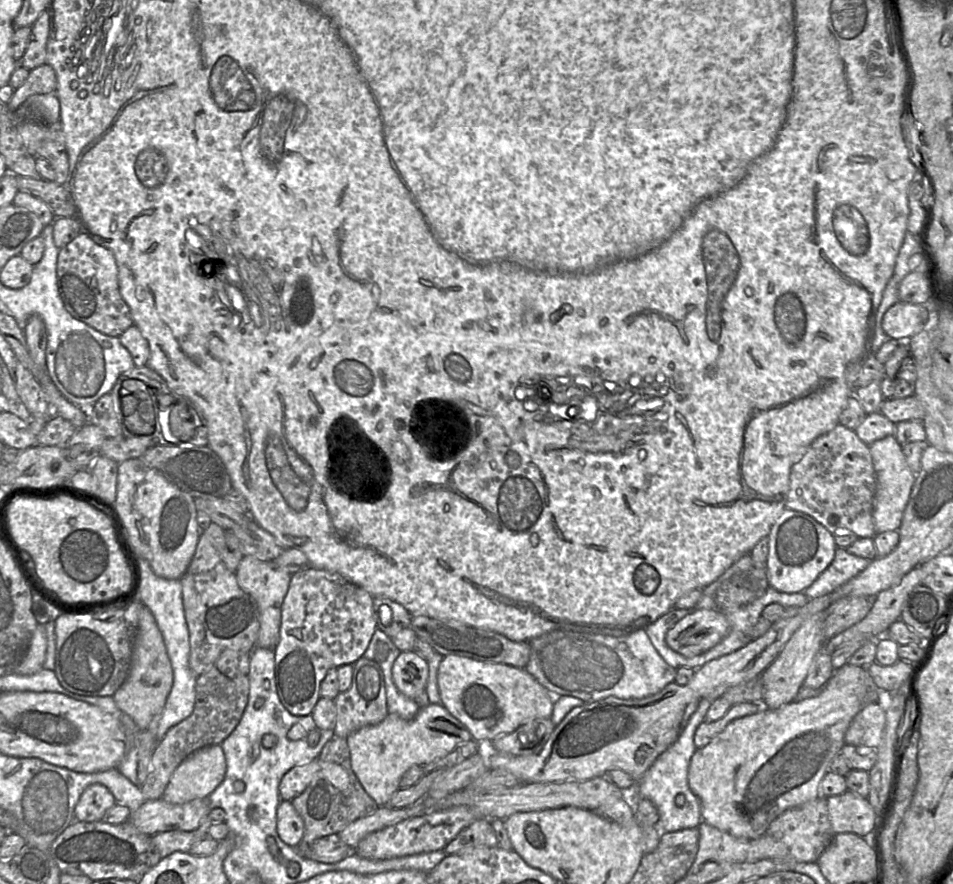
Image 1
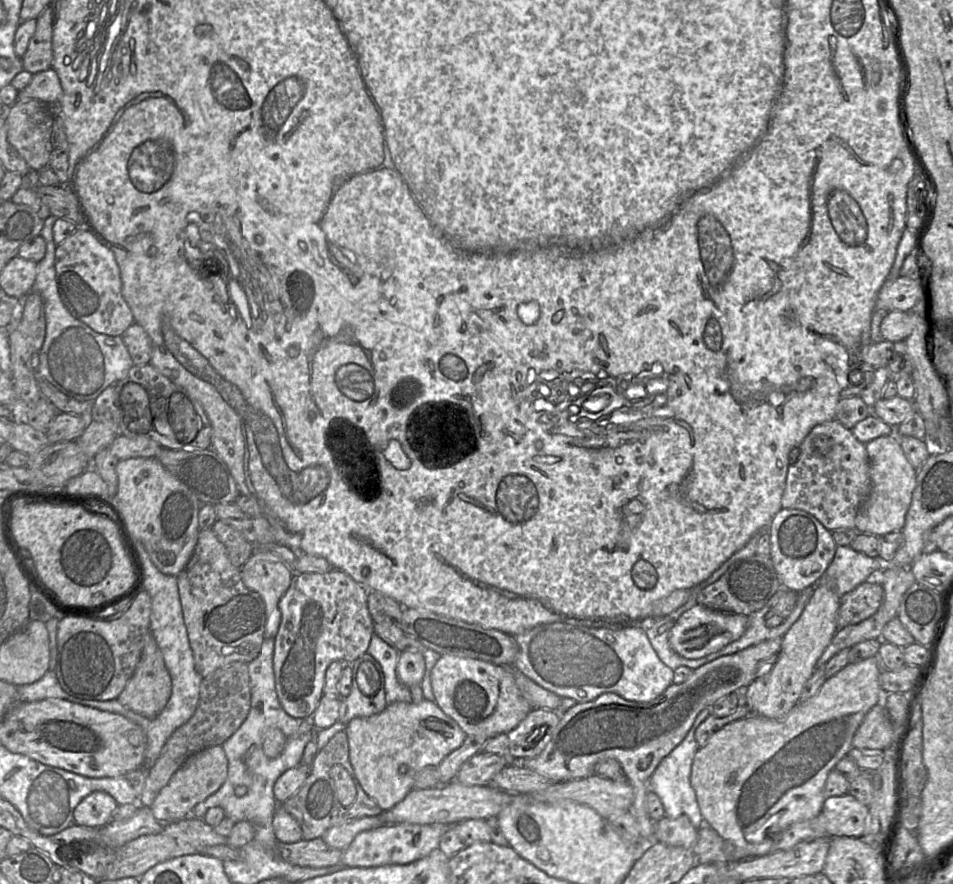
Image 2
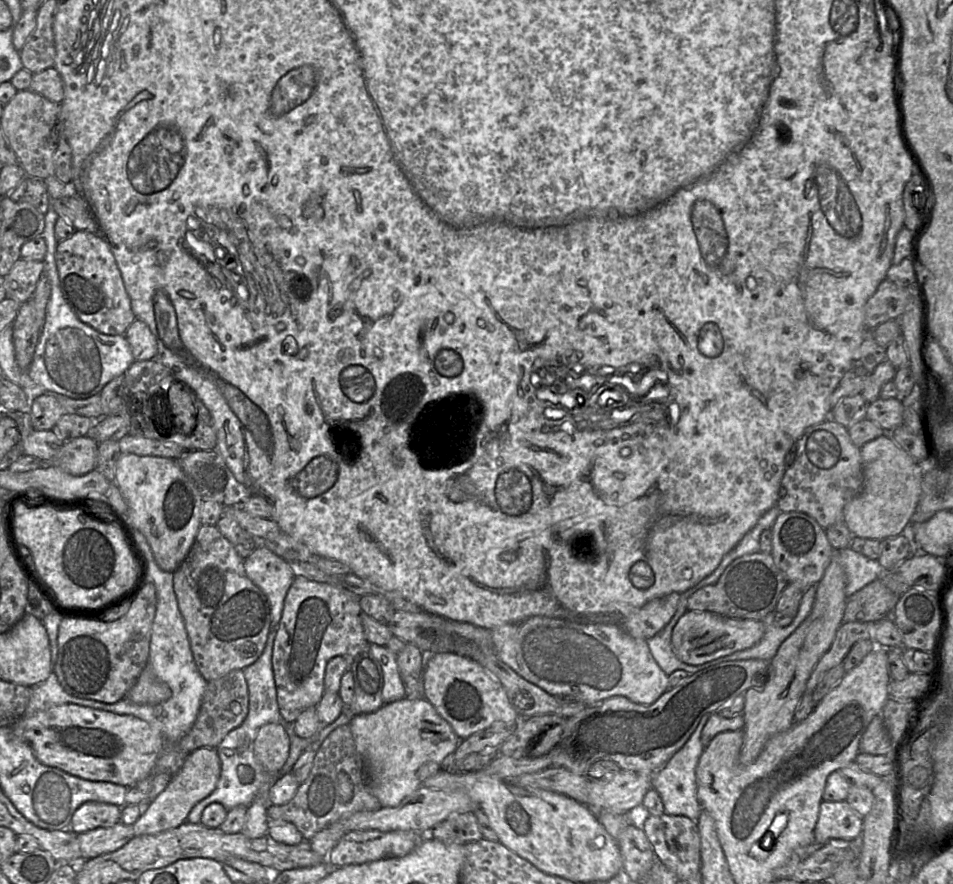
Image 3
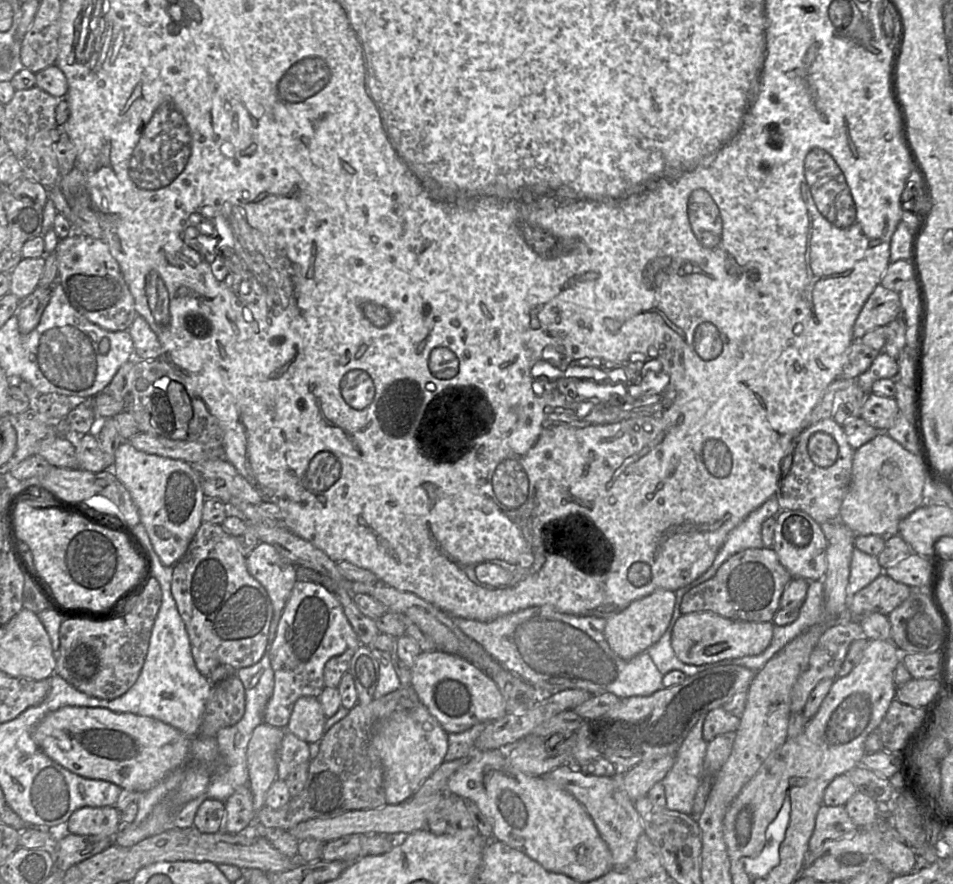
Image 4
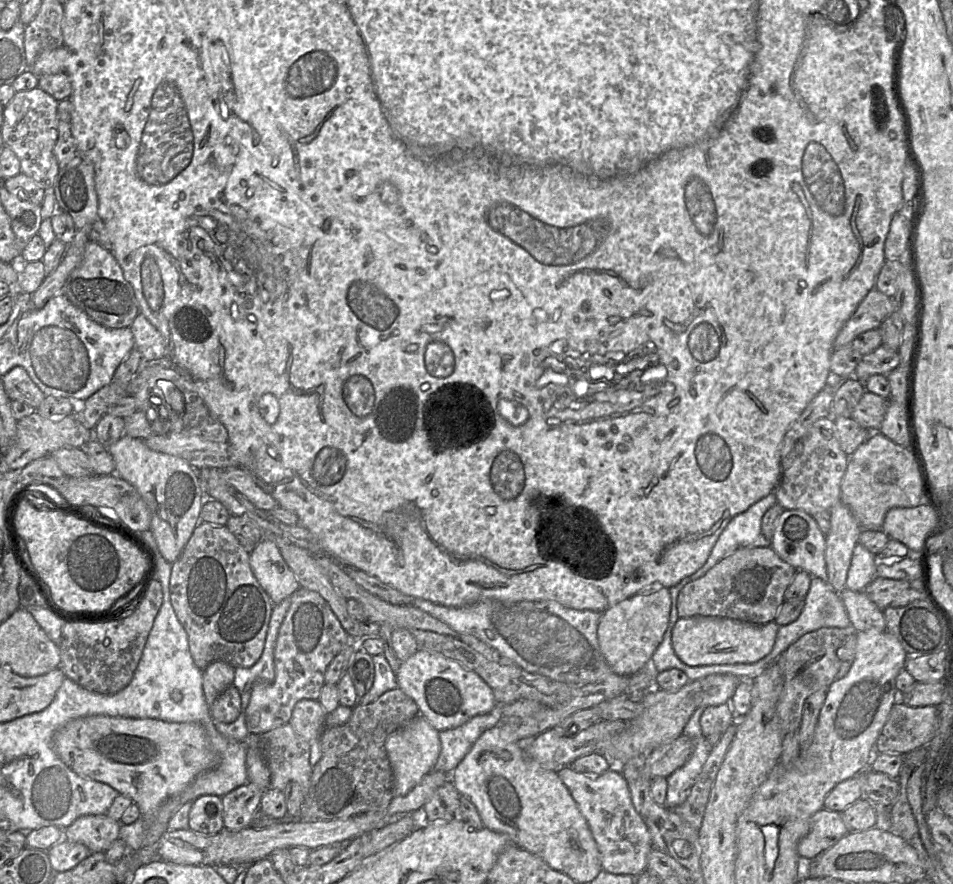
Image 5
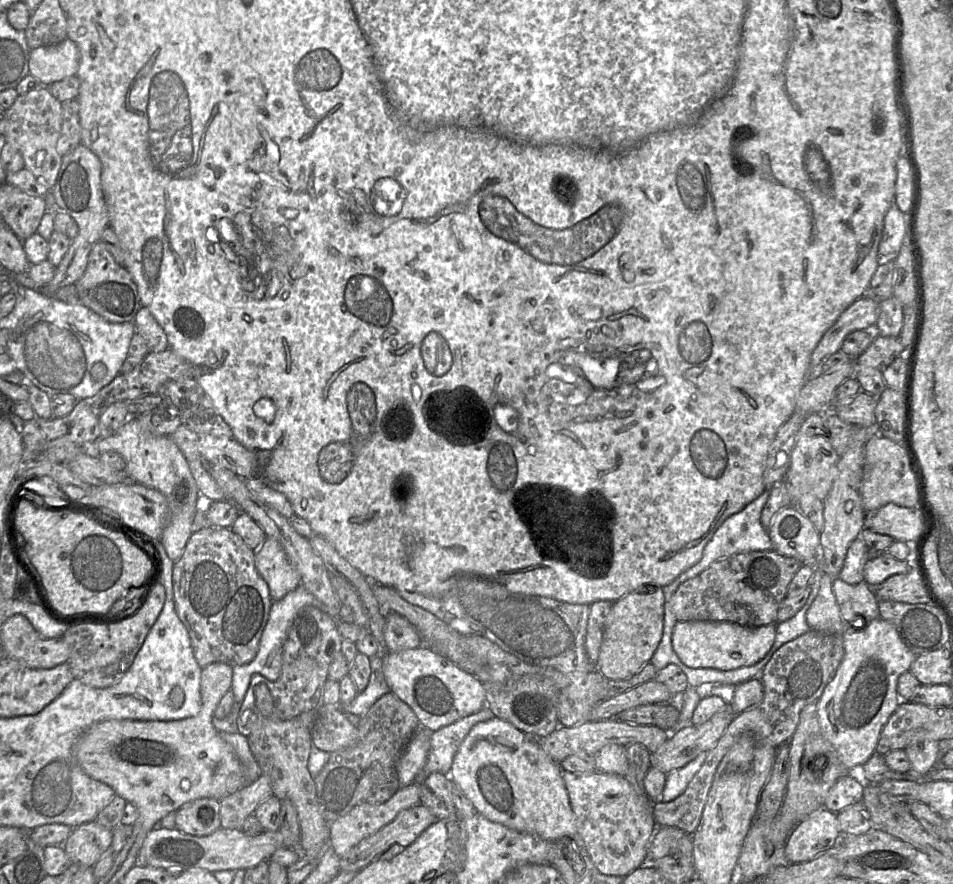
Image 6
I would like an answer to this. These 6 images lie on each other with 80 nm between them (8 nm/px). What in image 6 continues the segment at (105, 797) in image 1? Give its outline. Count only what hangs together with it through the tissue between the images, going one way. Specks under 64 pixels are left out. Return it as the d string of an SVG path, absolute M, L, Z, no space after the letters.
M93 820L74 828L62 847L72 863L93 867L110 848L112 839L112 830Z

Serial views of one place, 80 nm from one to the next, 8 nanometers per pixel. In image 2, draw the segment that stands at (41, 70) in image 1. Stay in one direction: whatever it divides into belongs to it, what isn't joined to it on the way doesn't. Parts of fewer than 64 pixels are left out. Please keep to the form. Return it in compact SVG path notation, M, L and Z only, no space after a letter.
M53 68L33 75L31 82L18 92L17 101L37 99L45 104L57 105L61 100L62 87Z

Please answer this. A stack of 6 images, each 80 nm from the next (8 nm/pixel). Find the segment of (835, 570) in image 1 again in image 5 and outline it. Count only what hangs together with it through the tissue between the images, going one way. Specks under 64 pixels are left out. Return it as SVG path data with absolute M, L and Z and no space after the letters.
M863 545L854 546L845 587L853 591L863 591L875 578L877 557Z

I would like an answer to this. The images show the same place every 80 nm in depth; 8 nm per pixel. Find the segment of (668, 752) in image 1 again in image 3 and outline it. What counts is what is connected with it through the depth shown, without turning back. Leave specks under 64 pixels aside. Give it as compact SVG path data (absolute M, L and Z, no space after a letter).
M703 715L685 744L677 750L653 776L652 788L660 795L664 805L664 813L684 815L697 824L702 807L697 798L696 766L704 746L701 743L701 732L709 715Z

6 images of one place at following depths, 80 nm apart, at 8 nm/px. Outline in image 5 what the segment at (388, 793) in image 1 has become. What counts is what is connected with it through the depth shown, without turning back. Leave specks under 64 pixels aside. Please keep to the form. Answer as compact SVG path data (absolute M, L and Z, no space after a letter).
M418 714L387 737L385 748L394 776L393 795L394 797L405 796L433 769L441 750L439 731Z

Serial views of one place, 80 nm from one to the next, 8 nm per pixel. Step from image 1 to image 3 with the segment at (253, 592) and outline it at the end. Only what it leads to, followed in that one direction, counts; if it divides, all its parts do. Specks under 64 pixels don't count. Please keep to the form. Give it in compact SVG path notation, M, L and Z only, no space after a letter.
M257 547L244 559L247 577L266 595L270 604L271 625L278 629L284 600L295 575L288 562L270 549Z

